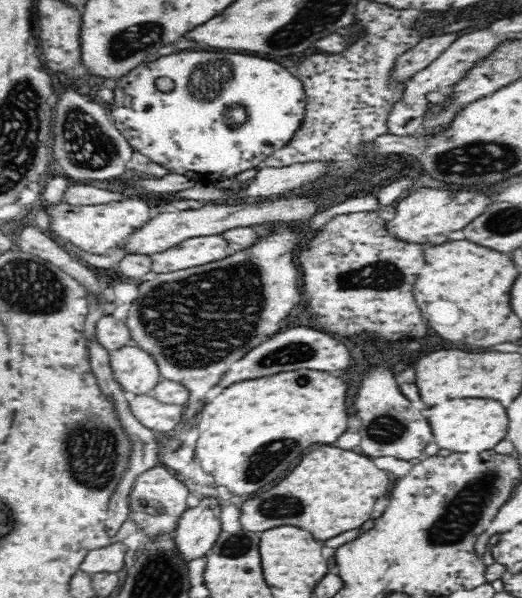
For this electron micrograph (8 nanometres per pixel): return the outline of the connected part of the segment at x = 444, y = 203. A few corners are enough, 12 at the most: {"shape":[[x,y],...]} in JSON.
{"shape":[[420,188],[385,222],[404,243],[442,244],[490,204],[469,190]]}

